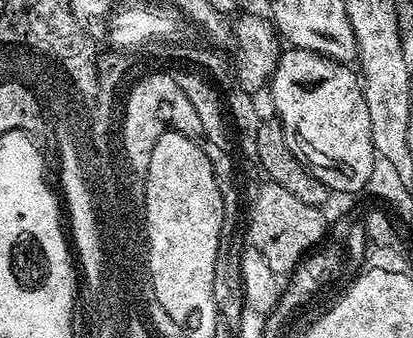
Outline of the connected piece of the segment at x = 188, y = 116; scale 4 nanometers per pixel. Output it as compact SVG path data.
M163 77L146 80L129 97L132 103L129 104L128 123L124 127L127 129L128 155L139 170L148 171L150 152L154 150L154 142L158 142L163 132L177 132L197 142L204 140L202 121L195 113L190 98L186 98L186 94L179 89L176 82Z

